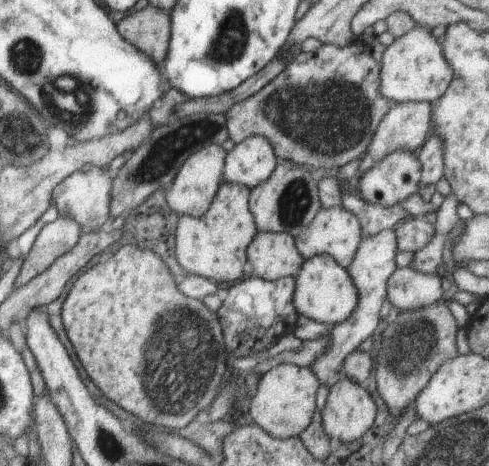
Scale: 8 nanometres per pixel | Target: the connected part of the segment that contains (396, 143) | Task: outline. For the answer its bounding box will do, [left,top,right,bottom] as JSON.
[355,102,432,181]

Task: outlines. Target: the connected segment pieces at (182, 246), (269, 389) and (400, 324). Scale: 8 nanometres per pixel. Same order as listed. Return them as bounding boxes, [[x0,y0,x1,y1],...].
[[177,181,259,282],[248,363,320,438],[377,303,458,418]]

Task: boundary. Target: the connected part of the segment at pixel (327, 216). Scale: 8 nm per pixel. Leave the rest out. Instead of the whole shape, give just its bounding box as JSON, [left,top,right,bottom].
[297,206,362,268]

